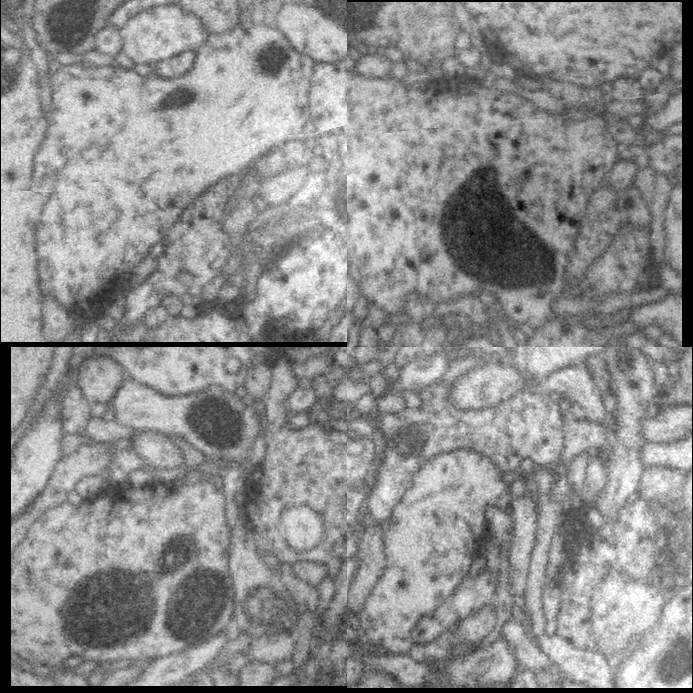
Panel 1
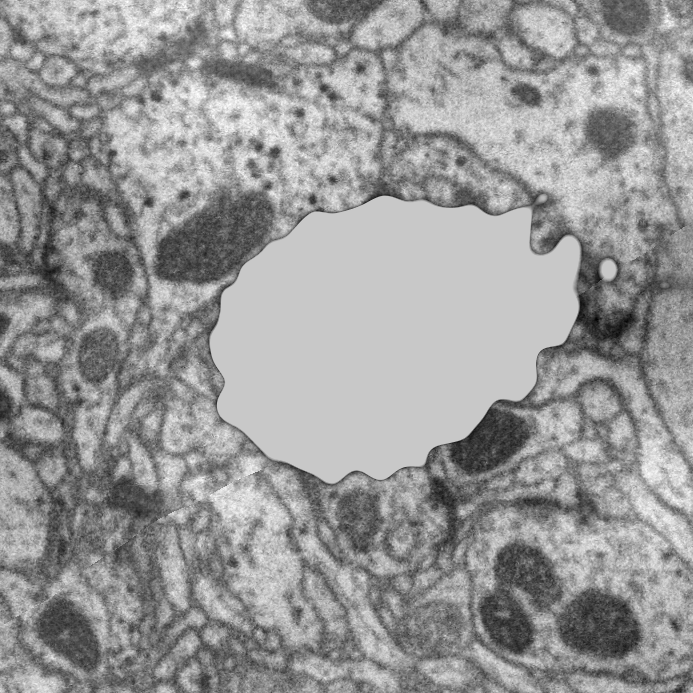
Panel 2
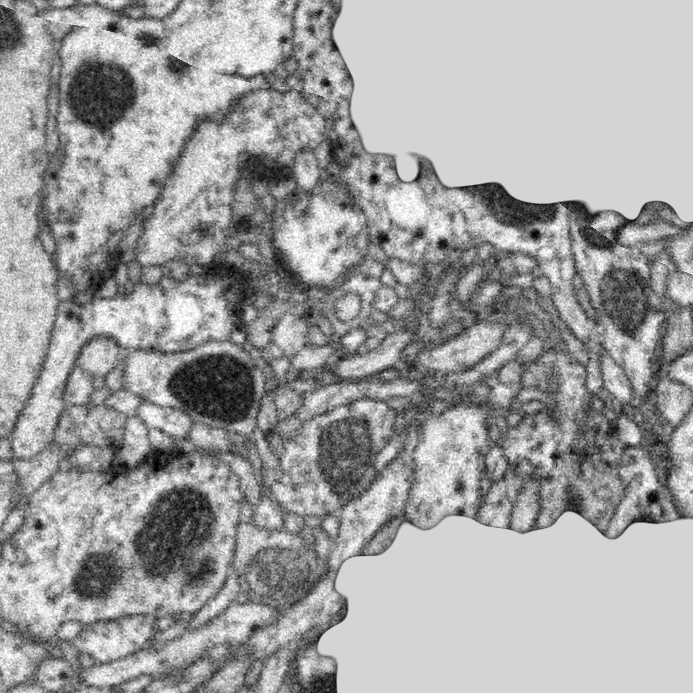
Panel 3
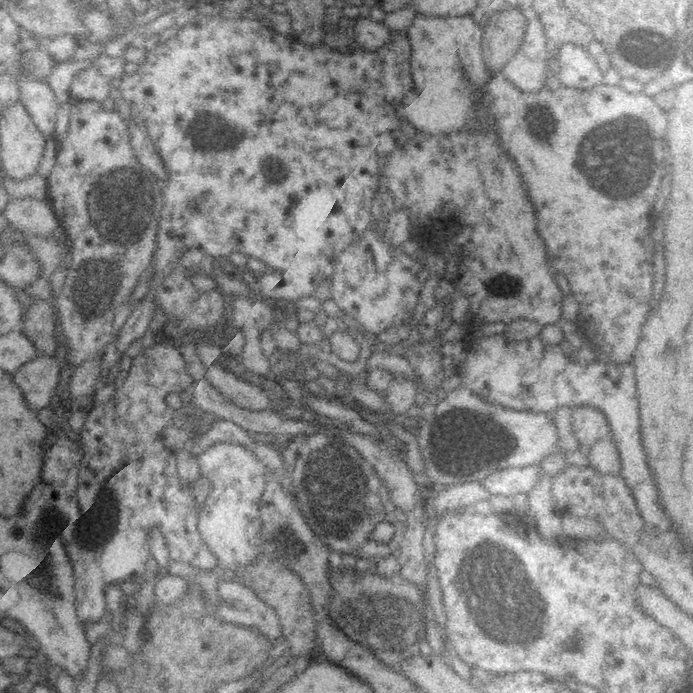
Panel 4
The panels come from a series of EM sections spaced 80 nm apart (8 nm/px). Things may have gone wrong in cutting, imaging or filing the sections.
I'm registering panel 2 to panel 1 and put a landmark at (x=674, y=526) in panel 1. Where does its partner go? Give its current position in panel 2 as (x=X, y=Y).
(x=44, y=525)

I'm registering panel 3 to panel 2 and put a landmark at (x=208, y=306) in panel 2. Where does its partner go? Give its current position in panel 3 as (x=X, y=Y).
(x=514, y=256)

